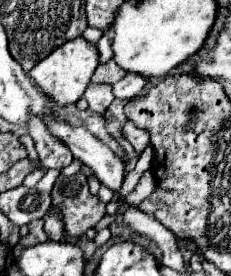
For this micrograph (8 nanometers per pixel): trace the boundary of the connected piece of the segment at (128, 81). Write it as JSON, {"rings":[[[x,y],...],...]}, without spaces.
{"rings":[[[126,74],[122,80],[118,80],[114,86],[112,86],[112,94],[116,98],[134,98],[142,92],[142,88],[146,86],[146,78],[144,76],[138,76],[138,74]]]}

